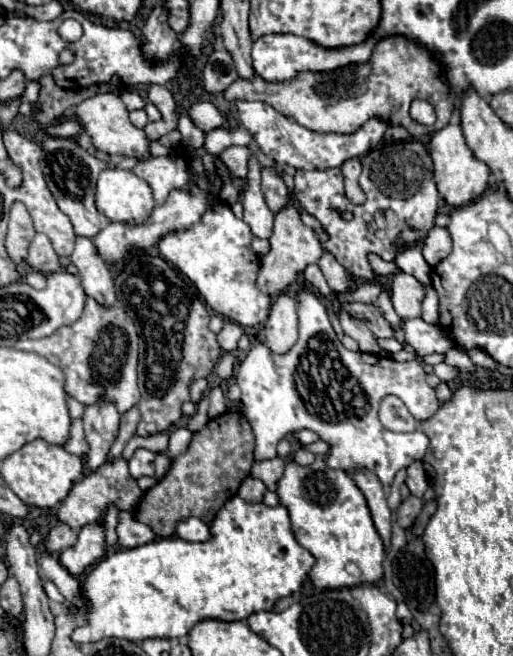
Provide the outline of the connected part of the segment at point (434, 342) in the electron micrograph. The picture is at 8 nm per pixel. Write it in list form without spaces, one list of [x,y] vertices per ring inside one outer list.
[[[415,317],[405,323],[405,341],[419,351],[419,355],[445,353],[447,351],[447,333],[439,327],[425,323],[421,317]]]

